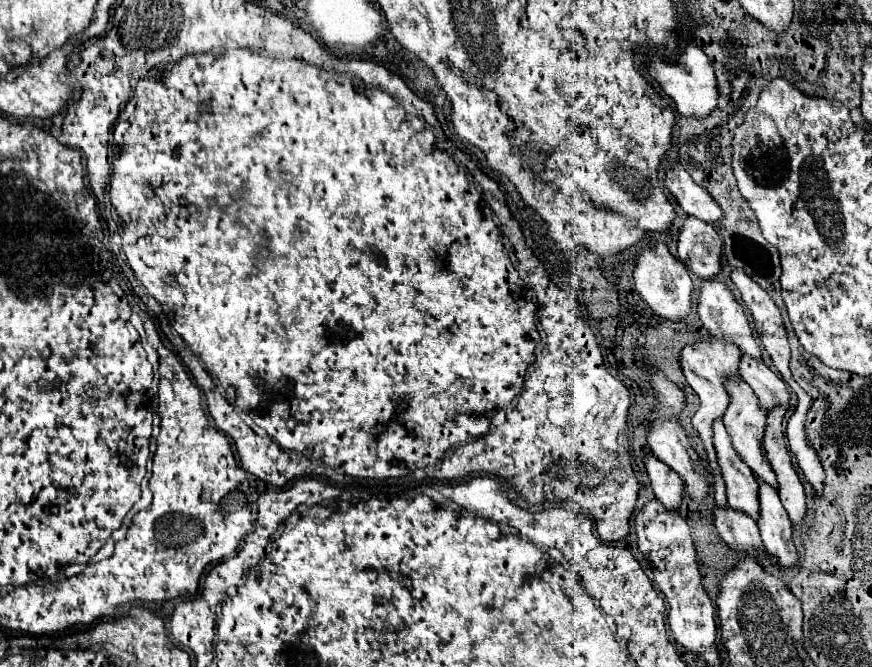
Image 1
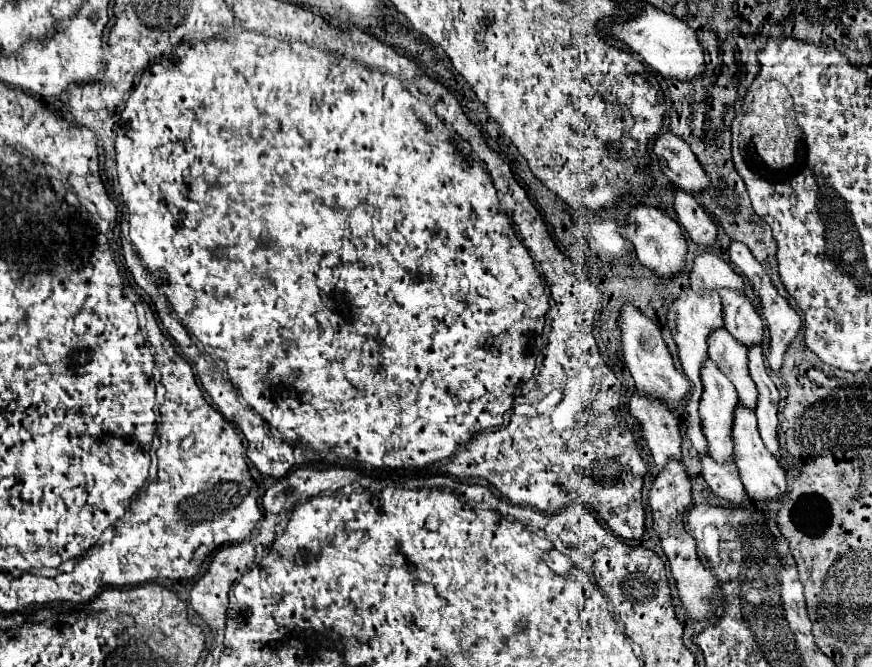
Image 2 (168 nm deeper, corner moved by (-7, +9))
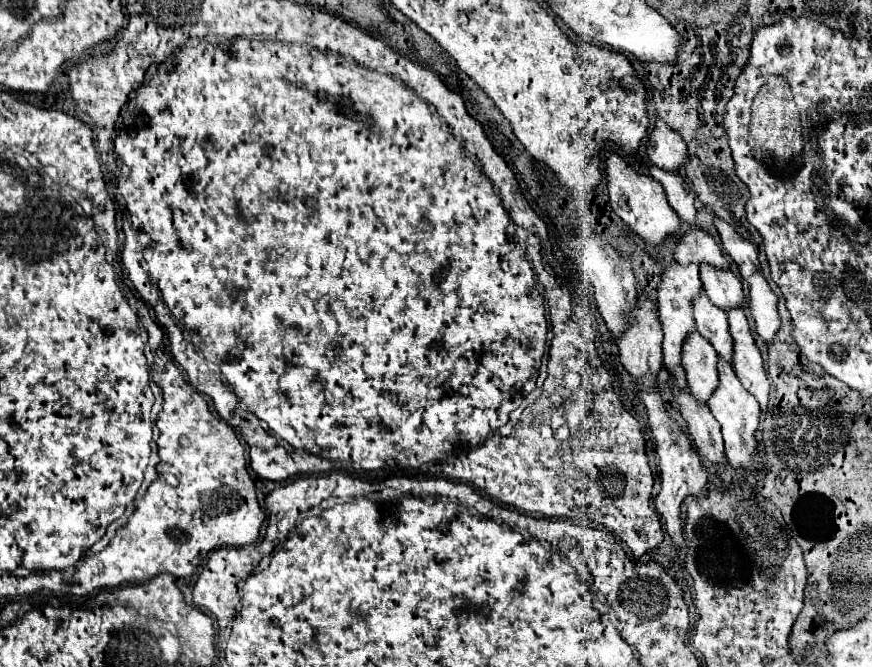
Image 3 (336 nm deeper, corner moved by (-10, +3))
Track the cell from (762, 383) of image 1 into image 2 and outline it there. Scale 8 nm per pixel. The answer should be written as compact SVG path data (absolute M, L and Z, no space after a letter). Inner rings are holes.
M722 289L718 293L722 297L722 317L726 329L744 345L760 343L764 337L764 325L750 299L742 291Z

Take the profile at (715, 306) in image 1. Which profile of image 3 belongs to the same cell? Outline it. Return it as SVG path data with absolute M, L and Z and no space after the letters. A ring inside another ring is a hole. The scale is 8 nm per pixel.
M691 227L679 239L679 243L675 247L675 261L681 265L707 263L715 269L729 269L729 259L721 253L715 239L699 227Z

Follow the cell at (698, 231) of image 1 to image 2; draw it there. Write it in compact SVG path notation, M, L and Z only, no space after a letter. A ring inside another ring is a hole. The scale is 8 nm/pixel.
M674 187L674 211L678 215L680 225L688 231L690 239L696 245L712 247L716 243L718 227L712 217L704 211L704 207L696 201L696 197Z

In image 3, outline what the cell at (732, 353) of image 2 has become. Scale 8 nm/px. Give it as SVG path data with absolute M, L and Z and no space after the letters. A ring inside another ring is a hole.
M705 295L701 297L701 301L697 301L695 317L697 317L697 331L715 347L715 351L729 365L733 365L733 337L729 333L727 315L721 313L721 309L717 309Z

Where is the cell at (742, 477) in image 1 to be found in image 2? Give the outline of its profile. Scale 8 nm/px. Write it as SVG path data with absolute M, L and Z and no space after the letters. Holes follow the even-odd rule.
M706 359L706 363L702 363L702 399L700 399L700 407L698 407L698 415L702 419L702 433L708 441L708 453L718 461L734 461L734 445L730 439L730 427L732 427L732 419L734 419L734 407L738 403L738 393L736 387L730 383L730 379L726 379L726 375L722 375L722 371L718 371L718 365L710 359Z

